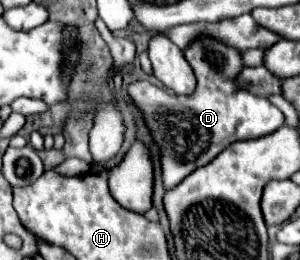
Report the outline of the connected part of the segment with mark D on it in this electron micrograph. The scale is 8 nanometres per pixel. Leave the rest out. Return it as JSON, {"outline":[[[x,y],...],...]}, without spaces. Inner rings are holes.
{"outline":[[[200,36],[200,40],[194,40],[184,50],[184,56],[198,80],[192,96],[164,96],[164,92],[156,92],[154,86],[148,86],[144,90],[134,90],[136,86],[130,86],[128,90],[134,104],[142,110],[144,120],[162,150],[166,190],[178,186],[196,168],[214,160],[228,144],[248,138],[262,138],[284,124],[284,114],[266,98],[254,96],[242,88],[234,90],[234,78],[244,68],[240,50],[228,48],[226,44],[220,44],[220,40],[212,40],[210,36]],[[210,144],[212,158],[198,158],[204,156]]]}

